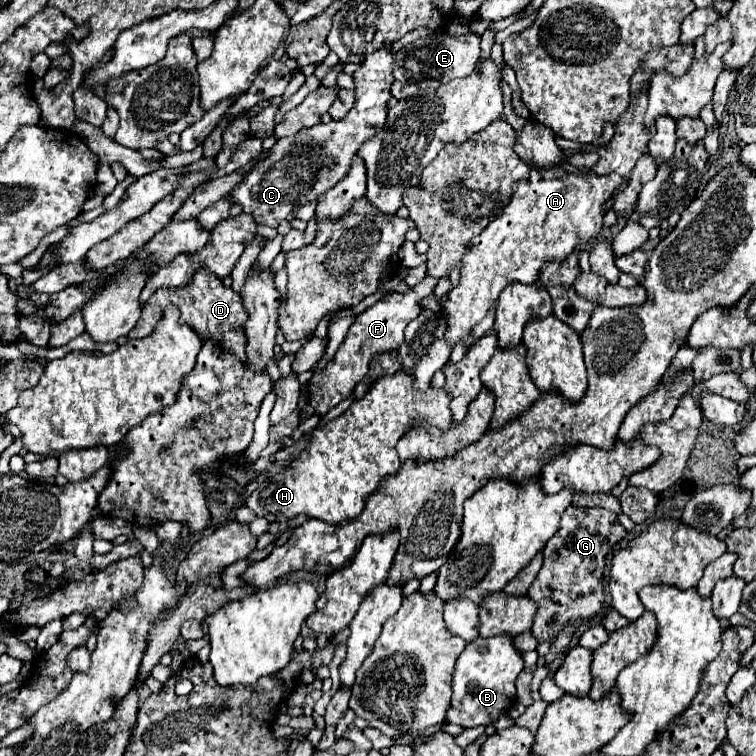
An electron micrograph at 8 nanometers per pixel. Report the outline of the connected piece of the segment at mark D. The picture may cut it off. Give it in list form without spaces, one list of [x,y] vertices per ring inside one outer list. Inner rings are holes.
[[[200,269],[188,287],[170,289],[168,293],[170,301],[180,309],[182,319],[198,333],[202,341],[212,339],[222,349],[231,351],[240,361],[247,361],[247,339],[243,327],[248,315],[242,305],[242,297],[238,293],[234,293],[230,287],[224,287],[222,281],[206,269]]]

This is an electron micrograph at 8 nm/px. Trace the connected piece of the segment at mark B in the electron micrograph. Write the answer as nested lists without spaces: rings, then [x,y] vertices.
[[[498,635],[494,639],[482,639],[468,643],[460,653],[454,679],[452,679],[452,707],[446,713],[448,723],[456,723],[460,727],[476,727],[476,725],[492,725],[498,717],[508,711],[516,701],[516,677],[524,669],[522,655],[516,651],[514,643],[506,635]]]

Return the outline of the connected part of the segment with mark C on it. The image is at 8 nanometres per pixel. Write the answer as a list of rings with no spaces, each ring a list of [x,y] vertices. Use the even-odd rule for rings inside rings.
[[[386,45],[368,55],[358,71],[354,71],[354,85],[356,85],[356,103],[348,111],[348,115],[340,121],[318,123],[300,131],[294,137],[286,137],[276,141],[270,149],[268,157],[260,161],[258,169],[264,173],[256,173],[256,165],[238,181],[238,187],[230,191],[234,203],[242,203],[244,211],[254,217],[258,225],[278,227],[280,221],[288,217],[288,213],[296,205],[306,205],[336,183],[340,183],[348,171],[358,147],[366,143],[366,139],[378,135],[386,123],[388,115],[388,101],[392,99],[390,87],[394,83],[394,63],[396,53]]]

